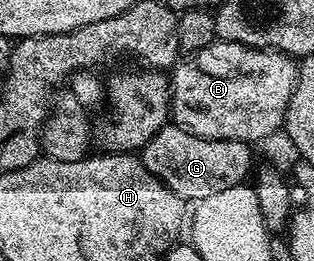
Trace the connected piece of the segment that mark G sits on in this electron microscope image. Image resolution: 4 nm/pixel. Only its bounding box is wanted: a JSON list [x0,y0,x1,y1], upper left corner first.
[142,125,254,201]

